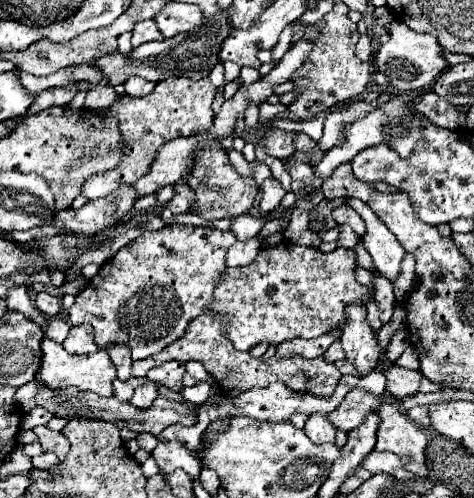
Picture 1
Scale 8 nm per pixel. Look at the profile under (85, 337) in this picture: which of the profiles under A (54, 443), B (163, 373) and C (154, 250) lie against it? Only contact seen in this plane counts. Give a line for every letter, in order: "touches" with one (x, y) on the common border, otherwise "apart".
A: apart
B: apart
C: touches (92, 331)

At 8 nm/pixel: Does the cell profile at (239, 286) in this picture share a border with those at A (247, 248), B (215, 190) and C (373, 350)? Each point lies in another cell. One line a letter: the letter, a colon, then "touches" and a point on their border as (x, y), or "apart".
A: touches (246, 264)
B: apart
C: touches (345, 313)

